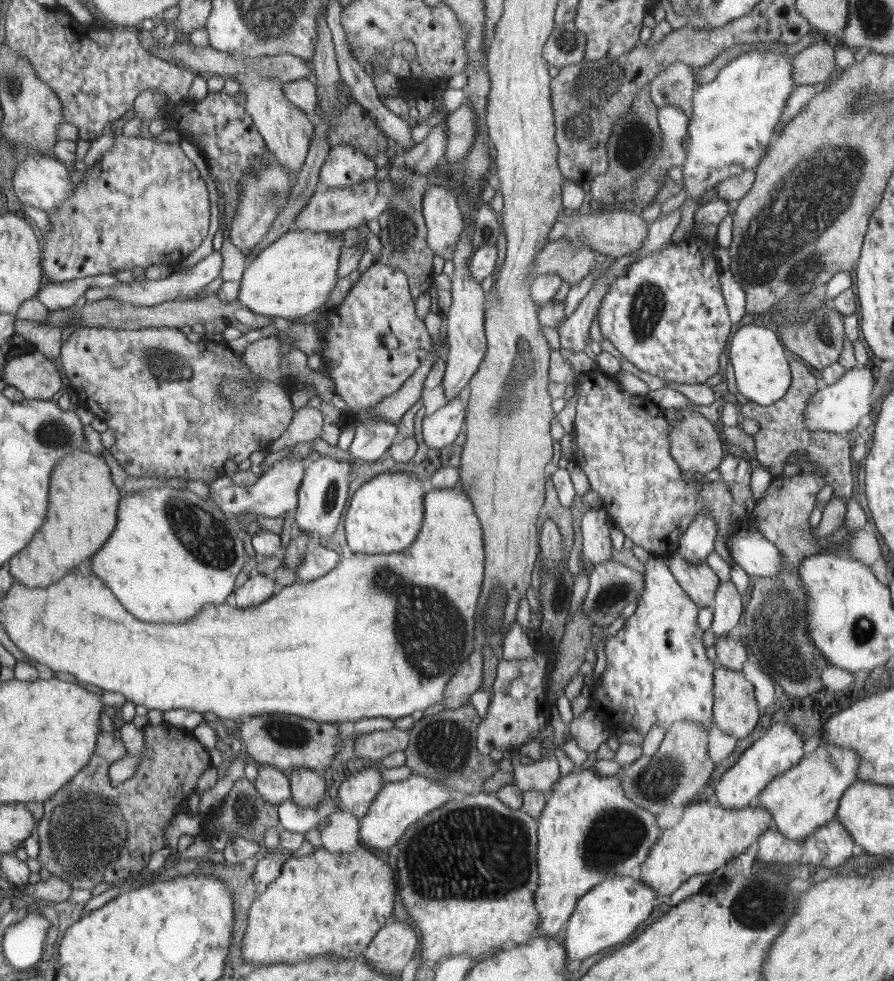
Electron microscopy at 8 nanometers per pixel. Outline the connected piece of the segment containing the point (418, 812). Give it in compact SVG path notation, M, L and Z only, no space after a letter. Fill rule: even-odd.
M411 774L401 781L385 783L375 796L375 800L371 802L367 813L360 818L362 828L359 843L381 855L388 852L399 838L407 833L412 824L416 824L415 822L419 822L426 814L450 801L451 791L435 780L417 774Z

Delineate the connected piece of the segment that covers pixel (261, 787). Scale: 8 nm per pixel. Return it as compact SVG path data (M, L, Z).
M258 765L257 772L258 775L253 784L266 802L280 805L284 801L291 800L291 783L289 782L288 771L271 765Z

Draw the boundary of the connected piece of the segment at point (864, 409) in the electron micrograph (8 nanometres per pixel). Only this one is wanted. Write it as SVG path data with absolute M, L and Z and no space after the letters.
M868 364L848 369L833 385L821 384L816 394L807 402L805 410L807 429L833 433L846 433L854 429L860 423L860 419L871 410L870 400L875 381L876 371Z

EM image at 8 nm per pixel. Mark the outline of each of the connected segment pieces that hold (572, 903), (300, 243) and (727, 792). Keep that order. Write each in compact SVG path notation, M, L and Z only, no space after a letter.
M576 766L568 775L560 777L546 800L537 828L538 880L534 900L539 923L534 936L557 936L563 933L579 898L607 878L630 876L634 868L638 868L646 860L649 850L661 834L656 825L656 815L626 798L619 775L599 775L593 766L584 771L580 770L580 766Z
M303 230L282 234L278 240L246 265L238 288L237 302L240 302L240 307L249 308L256 314L268 317L281 316L286 319L298 319L318 310L320 306L326 304L330 291L338 282L336 273L338 273L341 262L340 251L344 248L340 238L340 232L326 233Z
M778 722L768 728L760 739L756 740L740 756L740 760L730 767L716 781L714 792L716 794L717 804L722 808L746 808L752 804L757 796L770 784L777 776L784 774L787 770L794 768L800 759L804 756L805 738L784 722Z

